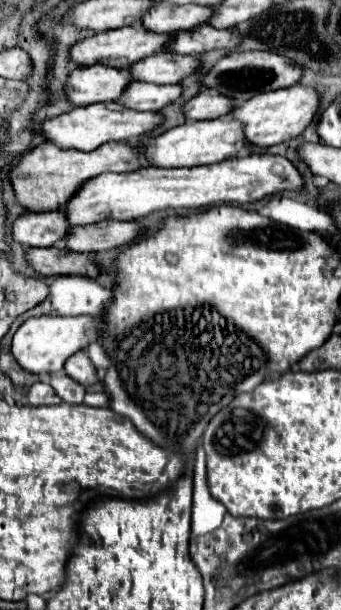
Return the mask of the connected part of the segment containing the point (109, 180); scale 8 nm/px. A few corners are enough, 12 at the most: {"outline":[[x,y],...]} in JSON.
{"outline":[[280,155],[84,181],[70,225],[250,203],[304,185]]}

